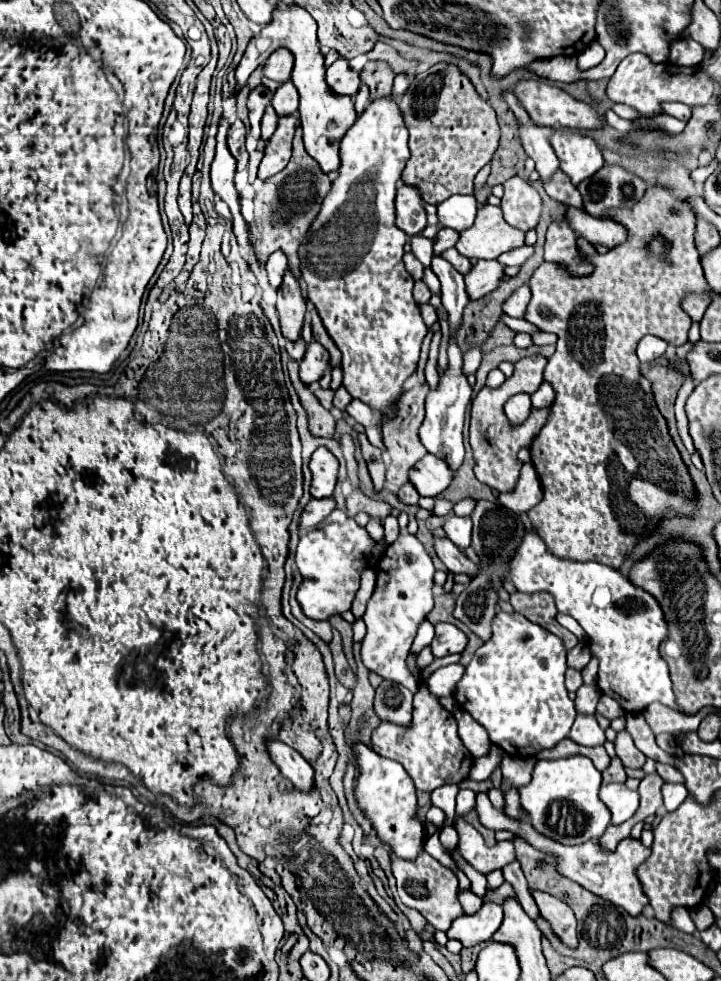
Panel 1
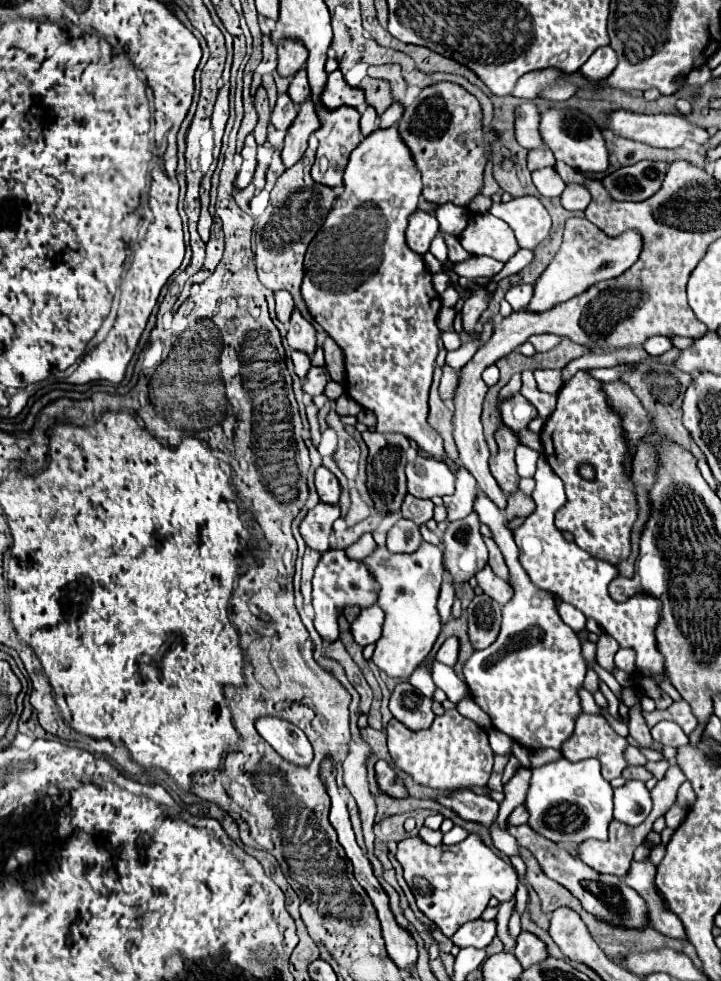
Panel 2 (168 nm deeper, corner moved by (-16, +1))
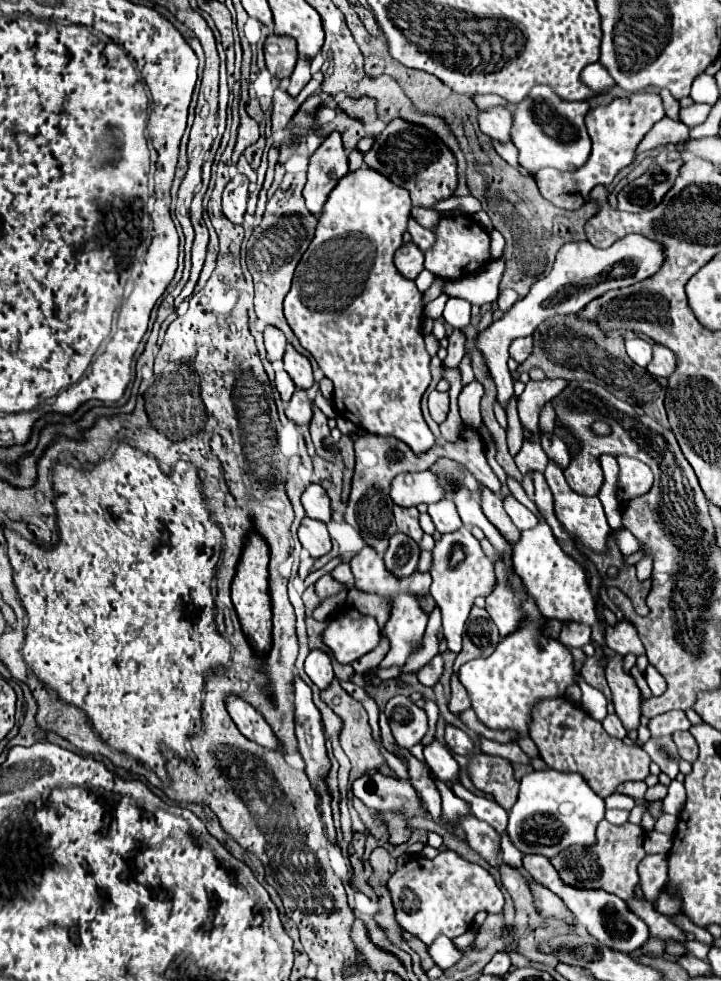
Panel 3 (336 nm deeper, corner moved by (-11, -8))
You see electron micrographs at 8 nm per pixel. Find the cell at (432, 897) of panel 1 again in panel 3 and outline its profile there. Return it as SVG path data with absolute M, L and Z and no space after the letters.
M443 851L433 861L423 857L409 859L389 877L387 889L395 907L397 925L425 945L431 945L437 935L449 939L463 935L479 911L503 911L503 893L495 879L483 867L461 859L455 851Z

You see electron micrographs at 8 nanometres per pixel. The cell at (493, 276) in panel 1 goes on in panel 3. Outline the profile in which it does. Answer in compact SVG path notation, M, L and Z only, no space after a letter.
M453 331L453 335L449 337L449 347L447 347L447 357L443 359L443 367L445 369L453 369L461 363L465 355L465 335L461 331Z

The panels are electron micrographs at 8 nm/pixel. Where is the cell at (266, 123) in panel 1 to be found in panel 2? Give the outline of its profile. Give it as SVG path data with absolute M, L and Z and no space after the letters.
M280 94L278 102L274 106L274 112L272 112L272 124L274 124L274 128L280 130L280 132L286 132L290 128L290 124L294 122L294 118L296 118L296 106L294 106L294 102L286 94Z

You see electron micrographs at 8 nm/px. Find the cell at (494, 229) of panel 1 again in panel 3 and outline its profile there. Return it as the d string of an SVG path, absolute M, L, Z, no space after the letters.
M459 213L441 215L435 227L435 245L425 251L425 269L441 279L459 279L479 271L489 261L489 235L481 229L481 225L469 217Z

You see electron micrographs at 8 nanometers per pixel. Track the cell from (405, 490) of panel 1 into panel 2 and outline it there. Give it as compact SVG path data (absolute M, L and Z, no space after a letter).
M406 494L404 504L402 504L402 516L414 520L416 524L428 522L432 518L432 510L434 510L432 500L422 500L412 494Z

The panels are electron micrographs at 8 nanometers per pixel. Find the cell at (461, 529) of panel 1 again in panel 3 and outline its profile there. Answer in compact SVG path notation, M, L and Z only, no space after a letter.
M461 527L459 531L443 535L435 543L435 547L431 549L431 555L433 555L431 569L429 569L429 575L433 579L431 595L437 601L437 607L441 609L441 615L443 615L447 649L451 653L459 653L463 627L465 627L465 621L469 617L469 611L473 607L475 597L487 597L493 591L493 585L495 585L493 563L481 551L479 541L465 527Z

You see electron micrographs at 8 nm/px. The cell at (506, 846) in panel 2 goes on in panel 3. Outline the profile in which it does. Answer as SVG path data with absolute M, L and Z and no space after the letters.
M463 817L463 821L459 823L467 835L467 843L473 851L477 851L483 859L487 859L491 865L499 863L499 855L501 855L501 847L499 847L499 835L497 831L479 821L477 817Z

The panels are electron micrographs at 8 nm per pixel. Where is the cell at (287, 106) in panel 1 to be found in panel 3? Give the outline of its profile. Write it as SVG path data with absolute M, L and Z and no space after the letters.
M299 57L297 59L297 65L295 65L293 73L291 73L291 83L289 83L289 89L287 89L287 93L291 97L295 97L309 83L309 79L311 79L309 65L311 65L311 61L307 61L305 57Z

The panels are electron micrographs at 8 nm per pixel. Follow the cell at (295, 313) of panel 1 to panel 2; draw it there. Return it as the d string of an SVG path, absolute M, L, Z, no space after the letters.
M298 308L290 316L286 340L294 350L302 350L306 354L312 354L316 350L316 328L310 320L304 320Z

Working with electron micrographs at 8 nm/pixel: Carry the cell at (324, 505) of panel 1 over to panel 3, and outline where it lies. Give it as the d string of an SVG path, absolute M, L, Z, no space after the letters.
M305 517L305 519L301 521L299 541L301 541L301 545L309 551L309 555L311 555L313 559L319 559L319 557L323 557L325 553L331 551L331 537L329 537L329 533L327 533L325 523L313 521L313 519L309 519L309 517Z

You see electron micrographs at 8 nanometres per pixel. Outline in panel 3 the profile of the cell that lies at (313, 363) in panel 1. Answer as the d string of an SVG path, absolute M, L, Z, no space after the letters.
M295 391L287 409L287 419L291 419L295 425L305 425L311 421L311 401L307 399L307 391Z

